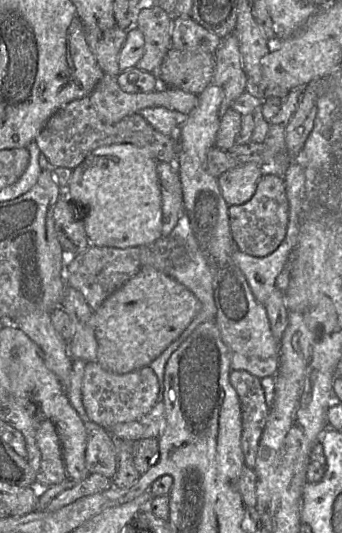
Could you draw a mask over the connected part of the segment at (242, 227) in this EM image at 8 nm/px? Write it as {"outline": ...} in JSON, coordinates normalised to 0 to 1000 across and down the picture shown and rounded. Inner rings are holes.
{"outline":[[[772,325],[728,377],[667,390],[673,435],[690,465],[737,480],[784,480],[833,447],[842,402],[845,381],[830,334]]]}

